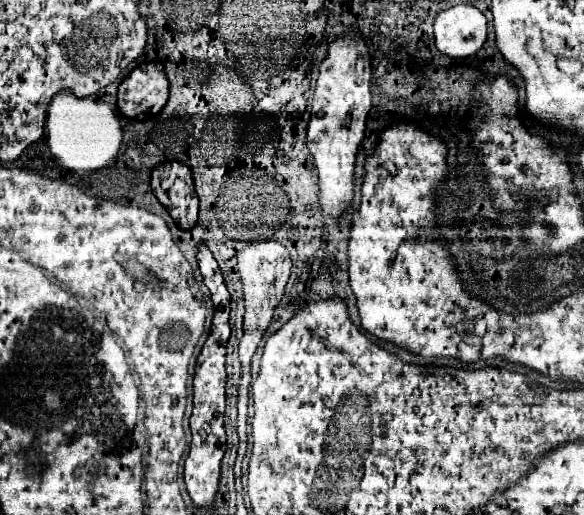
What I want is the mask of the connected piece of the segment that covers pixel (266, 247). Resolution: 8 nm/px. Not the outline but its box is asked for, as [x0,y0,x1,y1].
[236,240,290,436]

